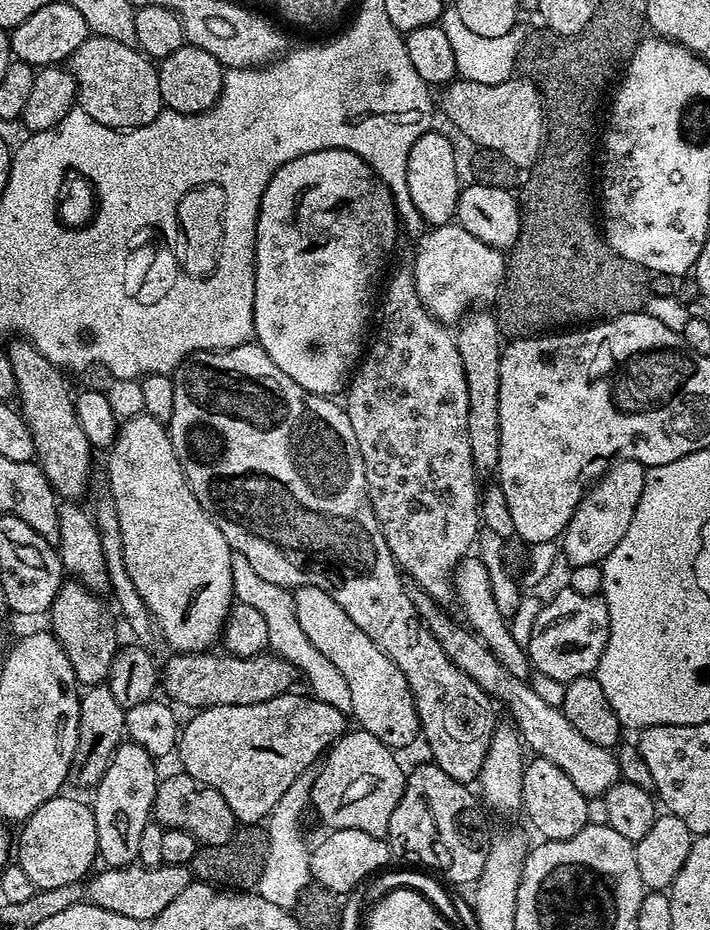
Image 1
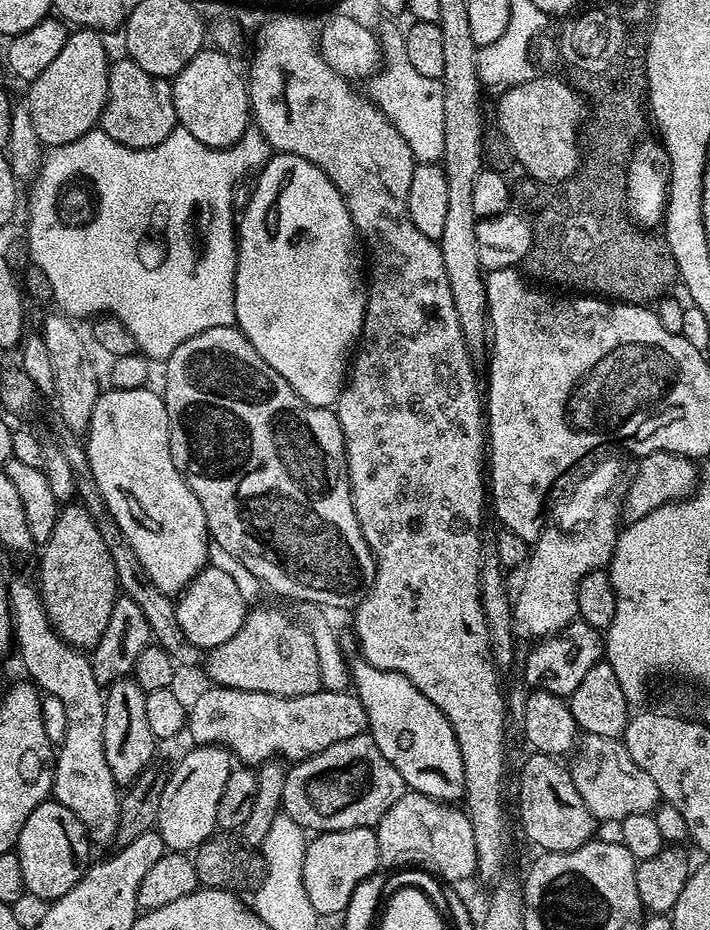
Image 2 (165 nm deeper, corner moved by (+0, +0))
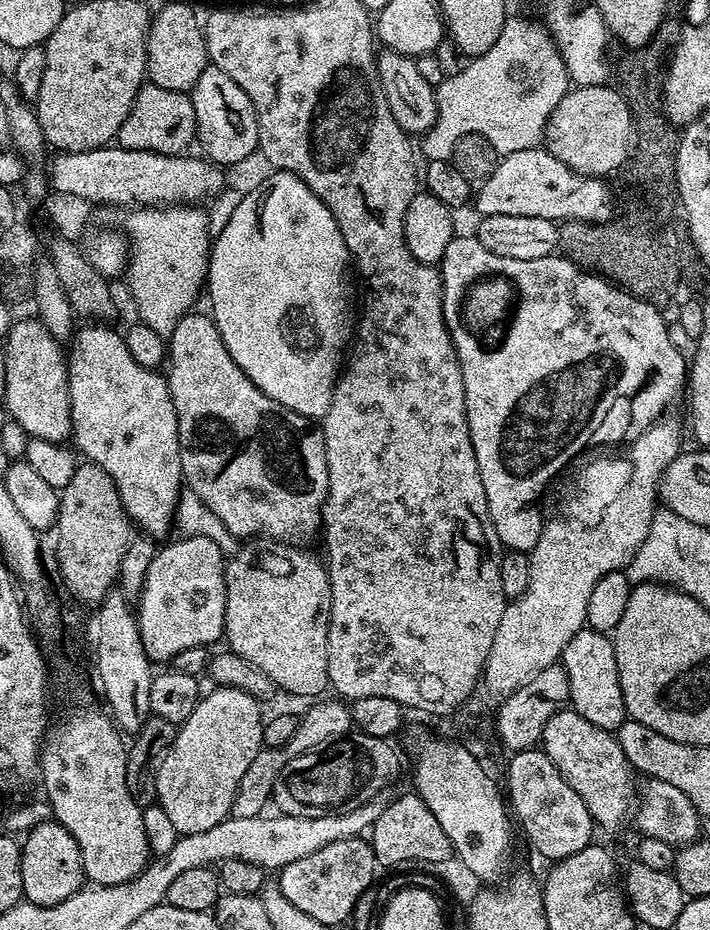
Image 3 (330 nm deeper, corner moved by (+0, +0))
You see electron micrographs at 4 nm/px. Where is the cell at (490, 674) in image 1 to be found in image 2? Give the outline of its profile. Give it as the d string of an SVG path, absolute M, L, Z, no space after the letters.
M598 734L581 735L578 751L571 760L574 787L578 794L582 794L582 802L586 802L586 810L590 810L593 821L619 822L630 814L655 813L656 805L661 803L662 797L658 786L654 786L654 778L650 778L634 758L630 758L623 739L602 738Z

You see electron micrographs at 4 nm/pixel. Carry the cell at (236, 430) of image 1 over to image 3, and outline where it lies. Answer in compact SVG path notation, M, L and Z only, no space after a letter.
M199 310L187 312L178 322L178 326L174 326L174 330L171 336L167 337L166 343L168 345L166 379L170 398L174 402L174 410L178 418L180 471L183 483L195 491L198 498L221 519L222 525L226 526L226 530L232 536L237 538L268 537L279 540L281 544L307 545L307 540L315 532L317 535L318 529L321 527L324 500L328 496L328 471L326 470L326 446L324 445L323 427L313 417L298 414L294 410L282 406L282 402L274 402L274 398L262 394L262 390L258 390L258 386L254 386L254 382L250 382L250 378L240 369L238 362L234 362L234 358L230 358L226 346L222 342L222 334L218 334L216 323L212 321L211 315L204 313L203 316Z

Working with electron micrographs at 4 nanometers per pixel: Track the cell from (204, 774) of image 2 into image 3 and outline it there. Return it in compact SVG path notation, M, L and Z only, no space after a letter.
M219 686L211 689L213 692L205 695L194 710L194 714L190 714L190 718L186 718L186 722L179 725L174 742L168 747L168 751L164 753L156 770L156 798L158 807L166 810L167 817L174 825L174 830L180 836L189 836L190 834L202 834L202 830L210 830L210 826L218 826L222 821L229 819L232 803L234 802L234 794L238 790L238 782L242 778L242 774L246 774L246 766L250 766L250 762L254 762L254 758L260 753L260 749L265 747L264 742L264 723L265 717L260 717L261 701L255 700L250 694L246 694L242 690L234 690L233 688L222 688Z

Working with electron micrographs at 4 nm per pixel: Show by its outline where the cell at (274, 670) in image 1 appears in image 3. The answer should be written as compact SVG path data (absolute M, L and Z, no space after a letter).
M252 538L247 542L241 543L235 553L224 566L224 585L226 586L226 614L224 615L224 634L223 639L228 640L227 647L234 654L238 654L242 658L246 658L246 662L250 662L250 666L254 666L258 670L262 670L262 674L266 674L266 678L273 680L277 689L281 693L293 692L296 696L316 696L329 691L328 682L328 627L330 626L330 582L328 581L328 569L325 561L320 560L310 553L304 552L303 547L293 546L291 544L281 544L279 540L271 538Z

